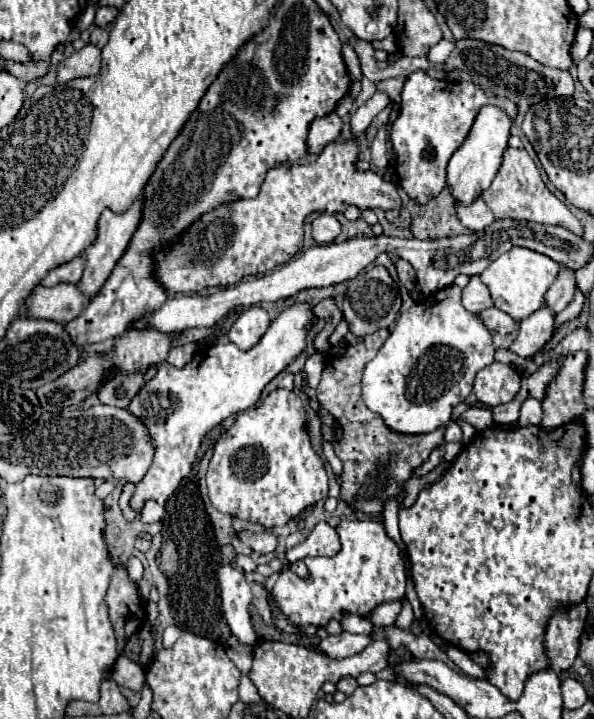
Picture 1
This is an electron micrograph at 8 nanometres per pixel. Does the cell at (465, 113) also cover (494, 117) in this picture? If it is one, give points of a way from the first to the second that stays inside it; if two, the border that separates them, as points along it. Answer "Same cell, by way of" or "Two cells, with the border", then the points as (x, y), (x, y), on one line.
Two cells, with the border (464, 141), (474, 125), (478, 112), (485, 105), (504, 109), (504, 112), (507, 112), (507, 115), (511, 117), (511, 125), (513, 127)

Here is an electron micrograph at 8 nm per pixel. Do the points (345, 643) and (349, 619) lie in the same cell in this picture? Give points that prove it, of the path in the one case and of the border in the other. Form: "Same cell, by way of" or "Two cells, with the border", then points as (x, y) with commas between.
Two cells, with the border (343, 631), (351, 632), (352, 634), (363, 634), (366, 636), (371, 636)

